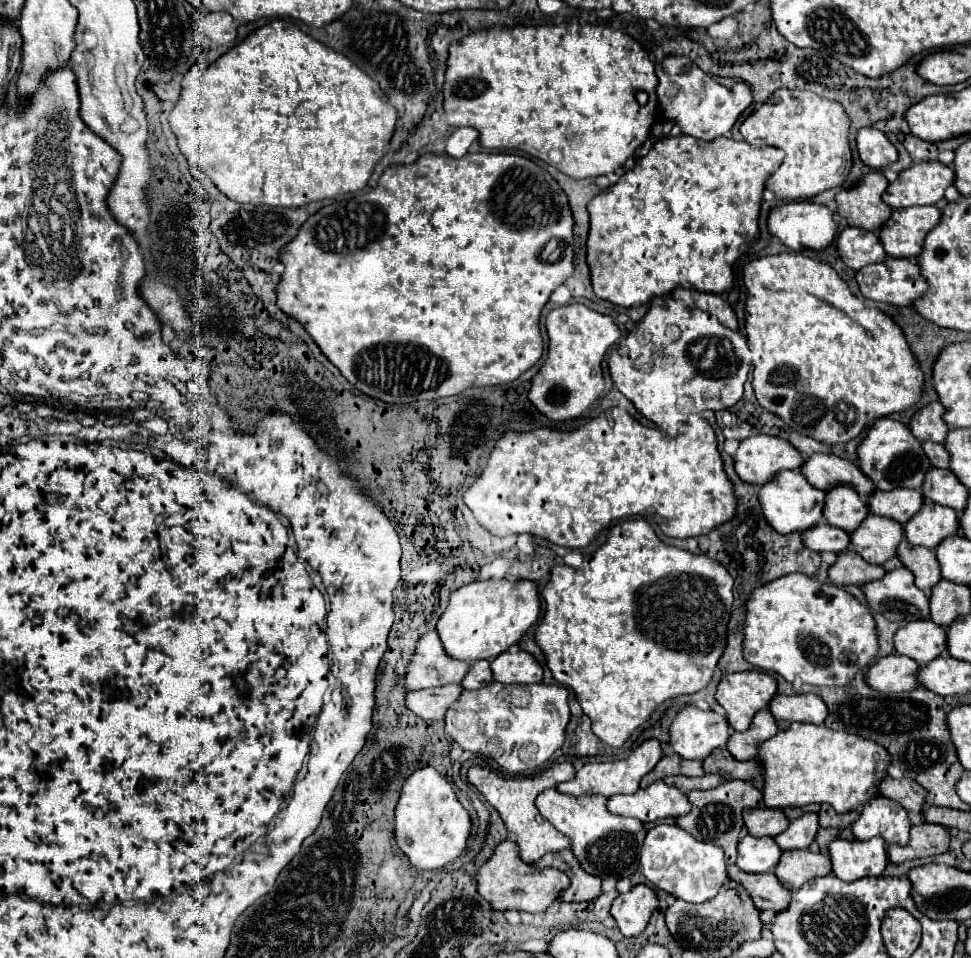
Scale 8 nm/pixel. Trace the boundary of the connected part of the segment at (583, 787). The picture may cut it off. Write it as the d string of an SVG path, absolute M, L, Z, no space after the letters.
M646 739L642 745L638 745L630 757L622 759L622 761L610 761L610 763L586 763L572 781L566 783L558 783L556 789L560 793L568 793L568 795L604 795L604 797L612 797L616 793L634 793L640 785L640 779L656 767L656 763L662 759L662 749L658 739Z

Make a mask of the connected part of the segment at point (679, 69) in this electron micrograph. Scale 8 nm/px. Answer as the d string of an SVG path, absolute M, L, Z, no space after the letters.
M668 55L660 63L656 63L656 97L662 109L662 115L670 121L674 121L682 133L712 141L722 135L730 135L730 129L738 121L740 113L750 107L752 95L750 87L744 83L736 83L734 89L726 89L720 83L716 83L710 75L706 75L696 63L692 63L688 57L676 57Z

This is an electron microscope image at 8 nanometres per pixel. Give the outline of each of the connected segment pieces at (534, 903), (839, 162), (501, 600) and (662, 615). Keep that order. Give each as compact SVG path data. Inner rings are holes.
M502 841L496 845L492 857L486 865L482 865L476 871L476 887L478 893L494 907L494 911L528 911L528 913L540 913L546 911L552 903L558 899L558 891L562 891L568 885L568 877L558 869L536 869L528 863L524 863L518 857L518 847L512 841Z
M778 89L744 119L740 133L752 146L778 147L786 153L784 163L770 175L770 179L766 179L766 189L780 201L802 201L842 185L852 163L848 127L850 119L838 101L824 99L812 91Z
M476 581L450 593L450 603L440 615L436 631L446 655L472 663L478 659L494 659L516 645L522 635L538 621L538 615L540 597L532 581Z
M644 519L622 521L622 523L616 523L608 529L606 543L602 547L598 547L590 557L586 555L580 569L568 567L568 565L554 565L550 569L550 579L544 585L544 589L540 591L540 597L544 597L544 601L546 601L546 613L540 621L540 625L534 629L534 641L542 649L546 665L552 671L552 677L560 685L574 691L582 711L592 721L594 735L610 747L622 747L624 741L632 735L632 731L638 725L642 725L654 713L654 709L660 703L664 703L666 699L676 697L676 695L696 693L696 691L700 691L702 687L706 687L710 683L712 673L716 669L716 663L718 663L718 659L720 659L720 655L726 647L726 625L728 625L728 619L730 619L730 613L732 613L732 603L734 603L732 585L734 585L732 575L718 561L714 561L706 555L694 555L690 551L664 545L656 537L654 529Z

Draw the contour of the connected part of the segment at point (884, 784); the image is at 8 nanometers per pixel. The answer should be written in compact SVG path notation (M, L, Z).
M884 777L878 785L880 795L898 801L910 815L912 823L922 823L922 809L924 809L924 795L926 791L922 787L918 787L918 783L914 783L914 779L892 779L892 777Z

